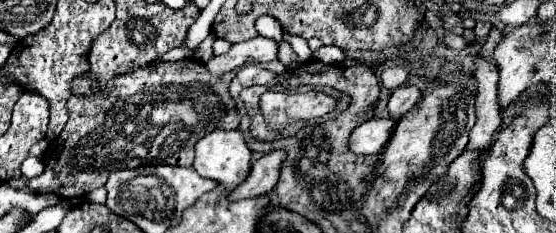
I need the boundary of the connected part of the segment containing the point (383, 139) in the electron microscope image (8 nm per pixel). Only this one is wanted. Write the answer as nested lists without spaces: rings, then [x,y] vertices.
[[[387,117],[387,119],[371,119],[359,125],[349,139],[351,151],[355,151],[357,155],[379,155],[393,137],[395,123],[397,123],[395,119]]]

